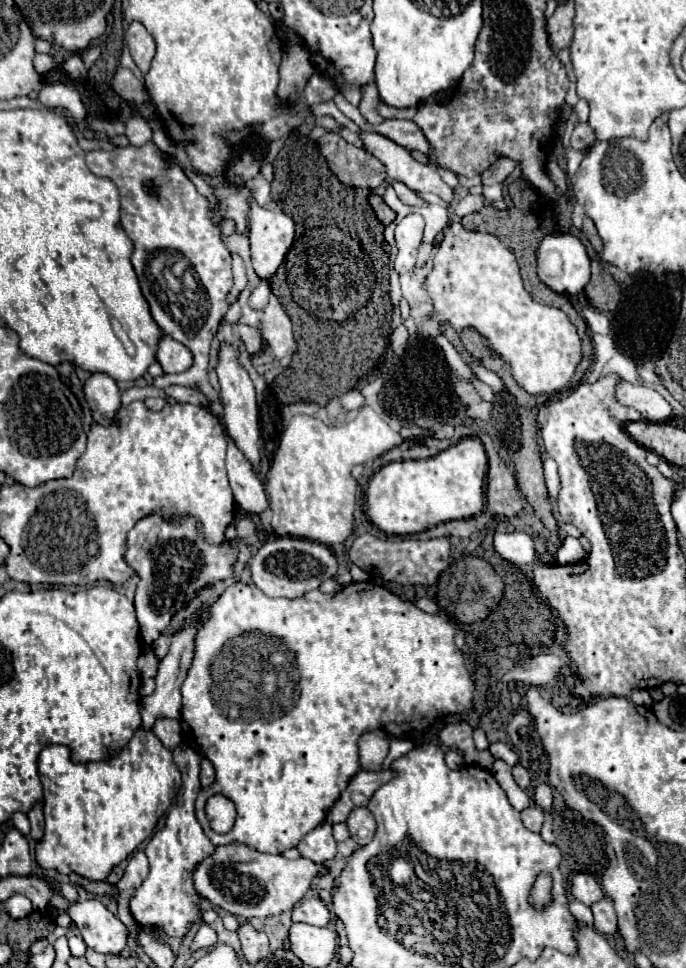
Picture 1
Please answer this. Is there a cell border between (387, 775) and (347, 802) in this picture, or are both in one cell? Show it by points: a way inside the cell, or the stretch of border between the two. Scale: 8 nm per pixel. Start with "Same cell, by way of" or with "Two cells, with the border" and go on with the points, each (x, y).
Same cell, by way of (368, 786), (348, 792)

